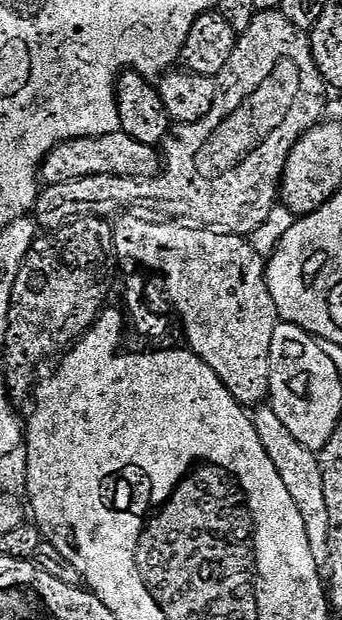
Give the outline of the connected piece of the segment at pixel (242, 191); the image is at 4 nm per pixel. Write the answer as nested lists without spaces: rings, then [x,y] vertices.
[[[259,142],[243,157],[243,172],[236,172],[232,168],[229,176],[221,176],[217,184],[208,184],[205,188],[188,188],[183,193],[182,200],[185,201],[181,204],[182,210],[193,219],[190,221],[200,222],[214,230],[231,232],[234,236],[248,237],[256,228],[263,226],[271,210],[278,207],[284,168],[292,148],[289,144],[279,142]]]

